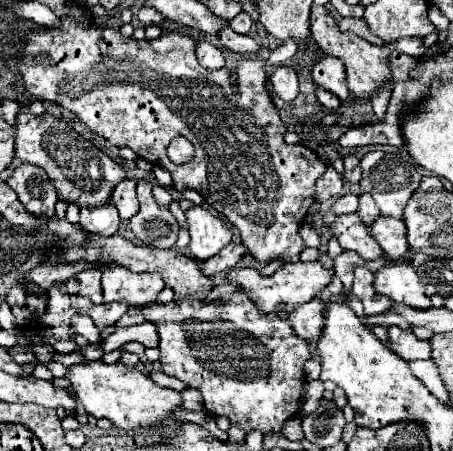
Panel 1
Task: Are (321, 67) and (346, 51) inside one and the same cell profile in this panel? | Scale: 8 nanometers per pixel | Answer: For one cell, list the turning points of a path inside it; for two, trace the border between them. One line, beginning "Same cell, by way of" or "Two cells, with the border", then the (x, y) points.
Two cells, with the border (319, 53), (325, 55), (332, 55), (333, 57), (339, 58), (343, 62), (343, 65), (345, 66), (346, 78), (348, 81), (348, 88), (350, 94)

